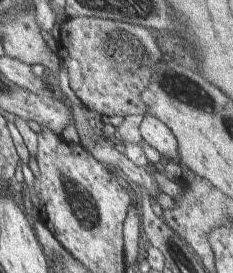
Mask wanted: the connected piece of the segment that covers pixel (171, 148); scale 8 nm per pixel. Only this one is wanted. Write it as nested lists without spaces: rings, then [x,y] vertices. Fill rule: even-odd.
[[[151,114],[143,116],[139,126],[143,140],[161,155],[166,155],[172,160],[178,159],[177,140],[174,133],[158,118]]]

